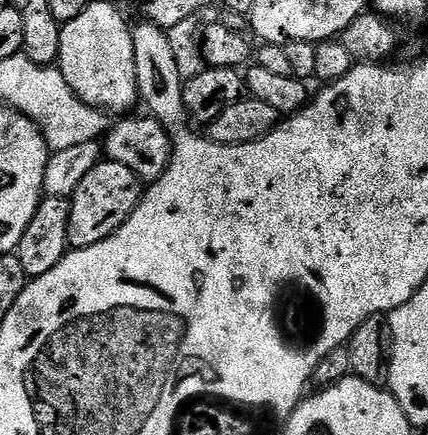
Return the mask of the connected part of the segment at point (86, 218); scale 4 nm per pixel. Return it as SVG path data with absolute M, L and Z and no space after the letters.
M102 160L90 172L86 172L86 177L82 184L78 184L76 191L72 193L70 199L70 226L68 228L68 244L73 250L90 248L102 240L106 240L134 212L134 208L139 204L142 197L142 183L130 168L123 164Z

